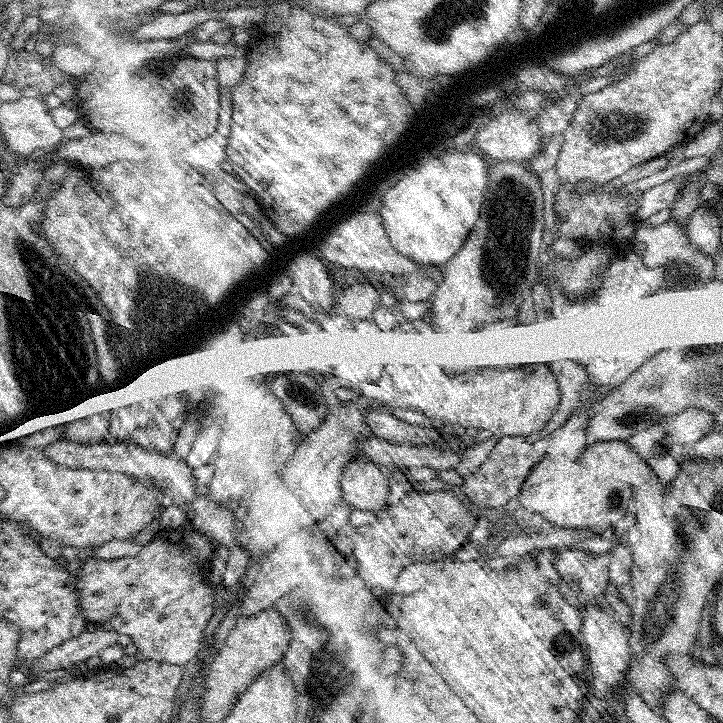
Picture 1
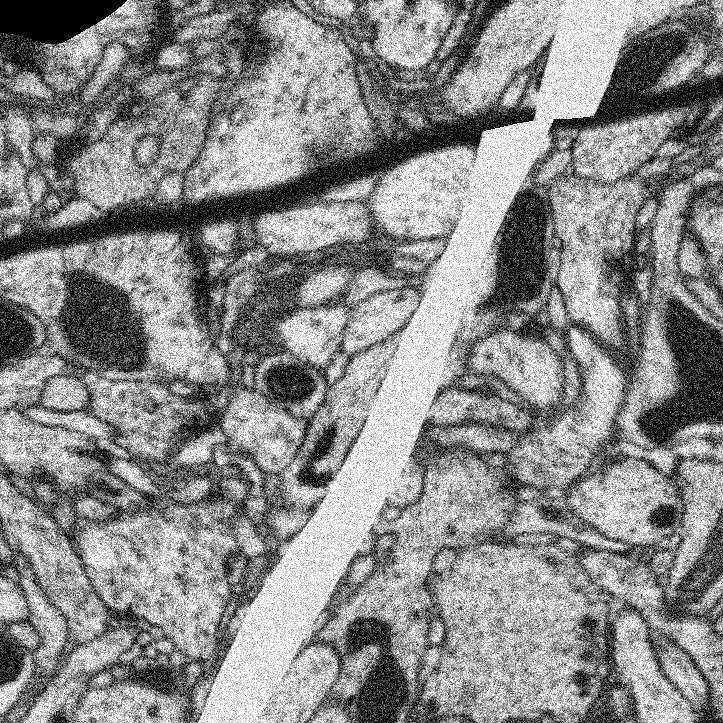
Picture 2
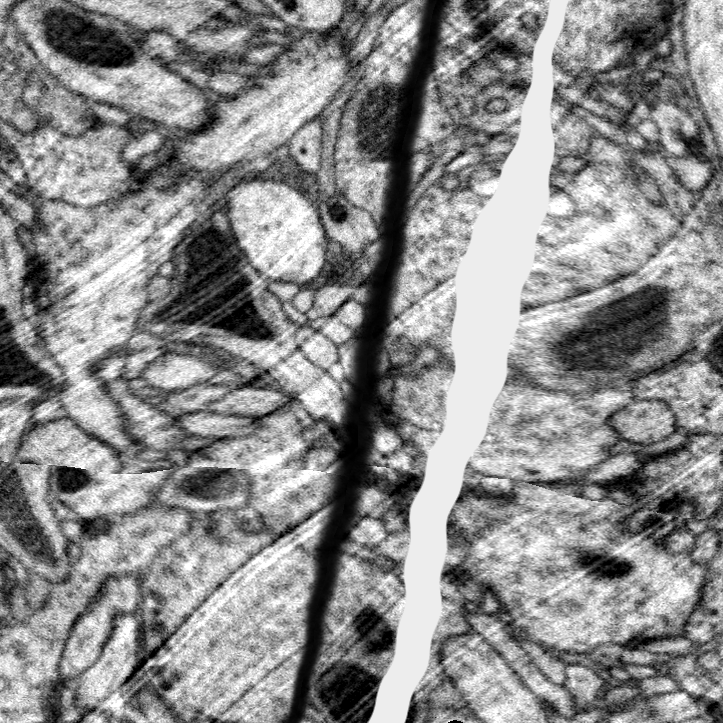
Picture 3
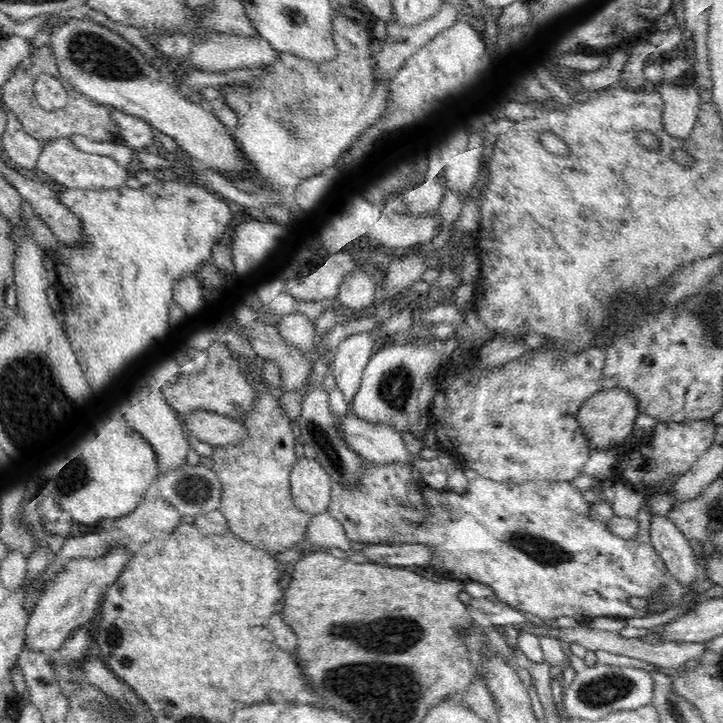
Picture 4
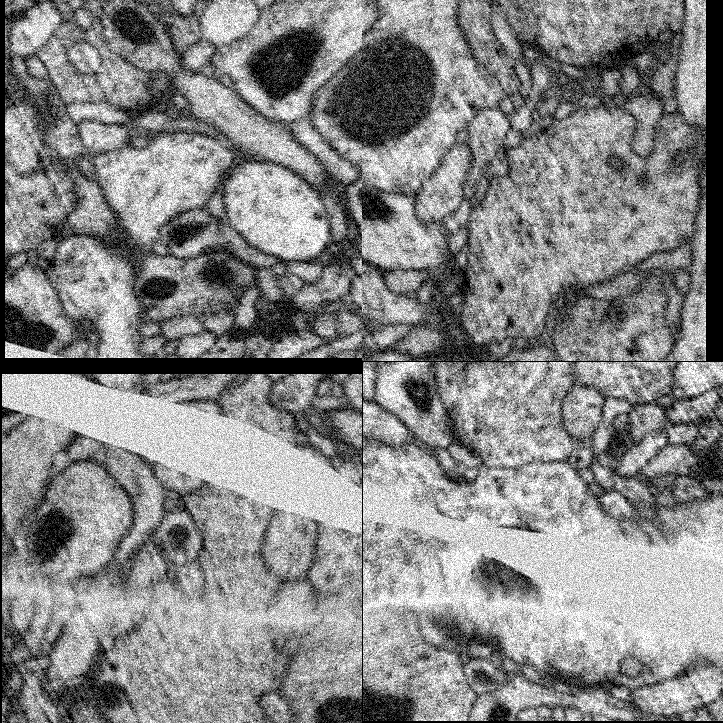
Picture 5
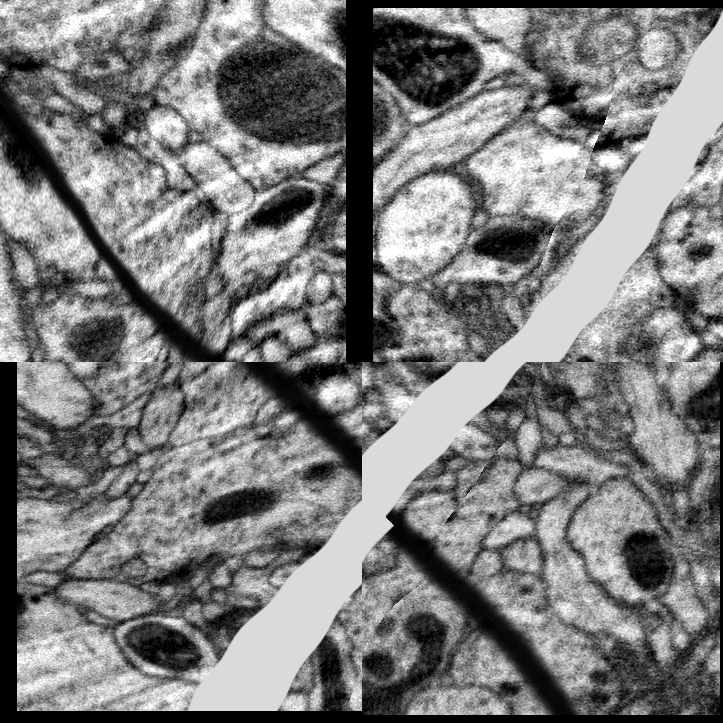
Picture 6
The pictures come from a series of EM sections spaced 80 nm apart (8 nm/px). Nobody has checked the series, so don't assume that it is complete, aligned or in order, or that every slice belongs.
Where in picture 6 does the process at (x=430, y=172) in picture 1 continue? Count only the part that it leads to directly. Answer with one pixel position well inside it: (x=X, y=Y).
(x=417, y=232)

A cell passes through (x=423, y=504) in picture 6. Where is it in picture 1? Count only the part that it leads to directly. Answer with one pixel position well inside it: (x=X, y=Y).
(x=364, y=485)

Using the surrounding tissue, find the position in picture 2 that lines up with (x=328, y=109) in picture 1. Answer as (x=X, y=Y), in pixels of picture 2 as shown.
(x=308, y=114)

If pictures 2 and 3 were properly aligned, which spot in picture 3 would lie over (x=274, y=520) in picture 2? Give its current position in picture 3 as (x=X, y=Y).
(x=393, y=512)

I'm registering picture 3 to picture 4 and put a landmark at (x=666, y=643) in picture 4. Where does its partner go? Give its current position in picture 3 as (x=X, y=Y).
(x=716, y=662)

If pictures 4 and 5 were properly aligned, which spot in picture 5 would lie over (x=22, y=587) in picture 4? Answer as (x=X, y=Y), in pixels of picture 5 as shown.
(x=31, y=645)

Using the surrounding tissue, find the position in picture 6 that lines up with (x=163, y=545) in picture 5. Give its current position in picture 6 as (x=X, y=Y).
(x=525, y=548)

